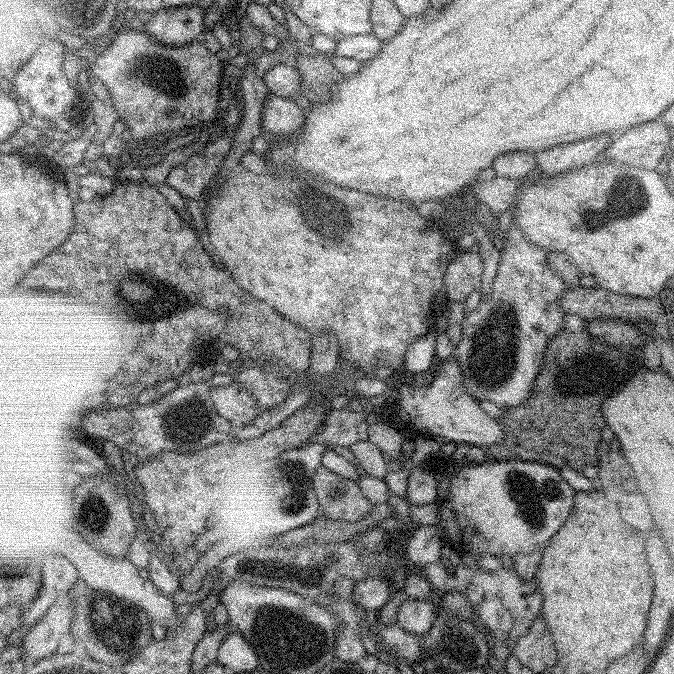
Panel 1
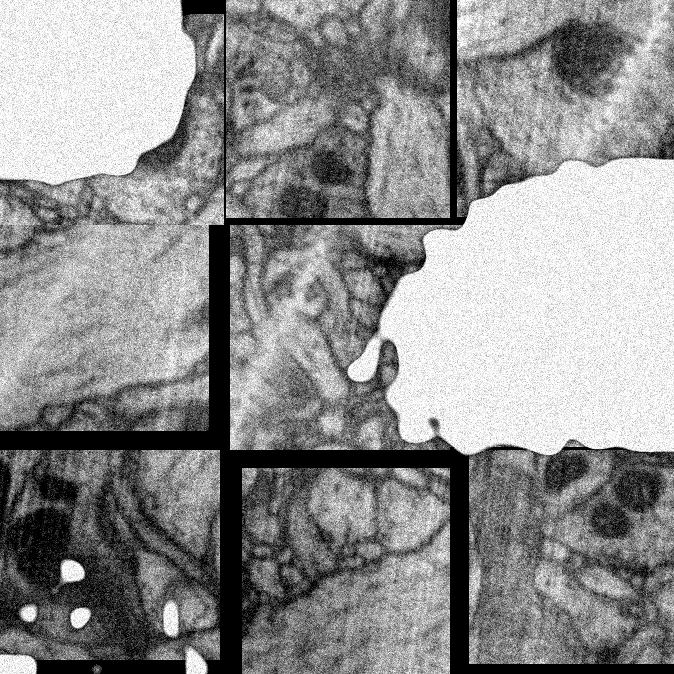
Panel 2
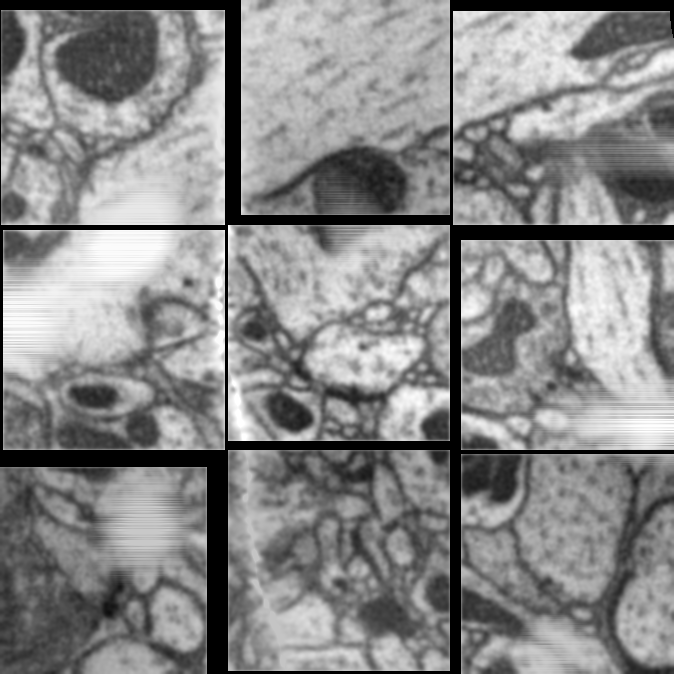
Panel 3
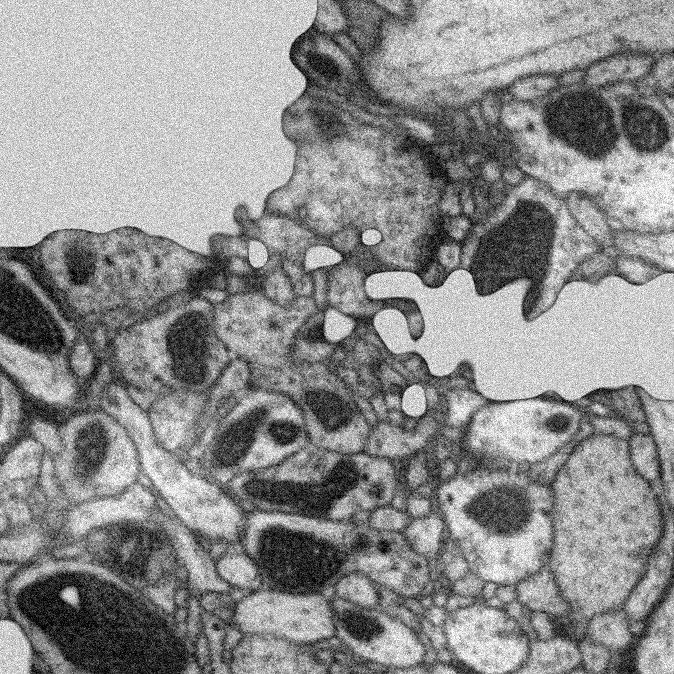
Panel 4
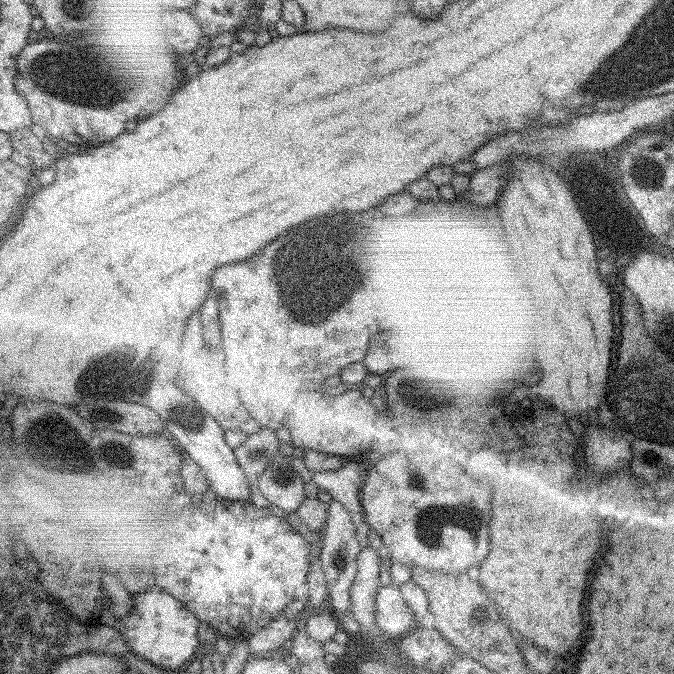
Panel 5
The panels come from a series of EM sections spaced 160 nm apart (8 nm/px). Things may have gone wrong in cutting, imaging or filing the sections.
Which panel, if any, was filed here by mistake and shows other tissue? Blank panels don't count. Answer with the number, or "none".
none

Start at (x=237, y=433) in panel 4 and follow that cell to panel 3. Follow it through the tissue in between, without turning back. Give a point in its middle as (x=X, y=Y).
(x=296, y=417)

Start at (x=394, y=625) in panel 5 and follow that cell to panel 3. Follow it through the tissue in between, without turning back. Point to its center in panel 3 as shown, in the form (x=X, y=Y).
(x=400, y=546)

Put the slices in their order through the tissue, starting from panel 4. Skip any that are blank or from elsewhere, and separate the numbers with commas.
4, 1, 2, 3, 5

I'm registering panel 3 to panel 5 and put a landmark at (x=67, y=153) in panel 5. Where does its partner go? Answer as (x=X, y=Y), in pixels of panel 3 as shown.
(x=84, y=147)

